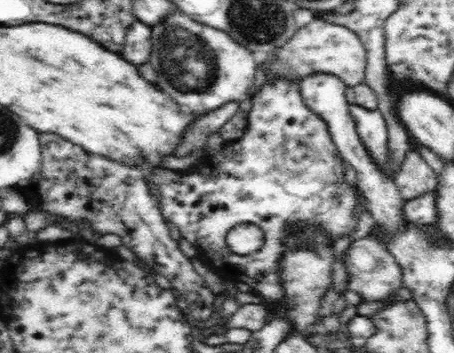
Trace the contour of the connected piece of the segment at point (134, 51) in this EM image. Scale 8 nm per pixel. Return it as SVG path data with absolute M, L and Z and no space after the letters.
M141 21L132 22L126 29L126 38L121 46L122 58L133 62L133 64L143 64L149 62L151 58L151 27Z

